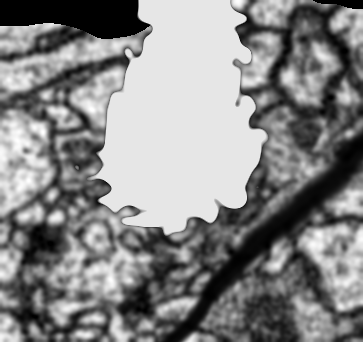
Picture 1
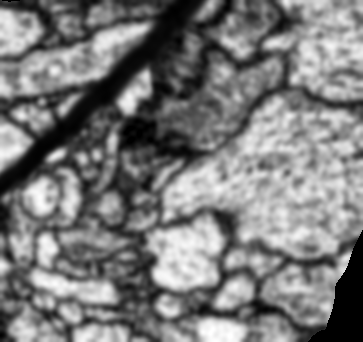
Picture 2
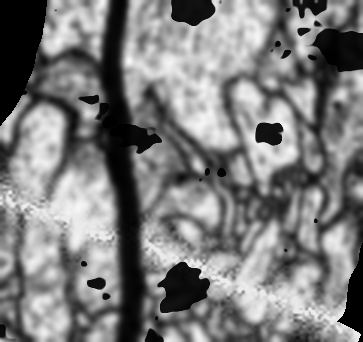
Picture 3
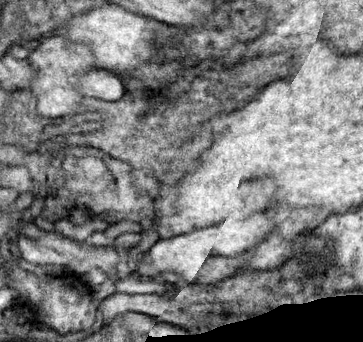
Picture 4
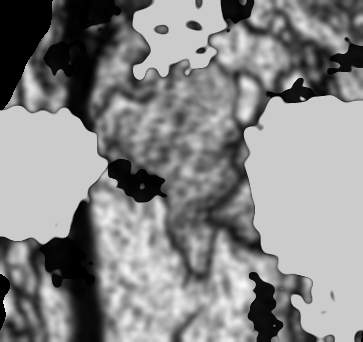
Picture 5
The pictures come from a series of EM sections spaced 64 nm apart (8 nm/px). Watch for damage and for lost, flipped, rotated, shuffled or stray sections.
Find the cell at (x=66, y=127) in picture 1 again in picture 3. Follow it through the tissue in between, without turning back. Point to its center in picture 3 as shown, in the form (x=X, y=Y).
(x=111, y=328)

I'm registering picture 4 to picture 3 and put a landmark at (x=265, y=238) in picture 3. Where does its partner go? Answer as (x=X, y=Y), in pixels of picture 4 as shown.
(x=110, y=258)

